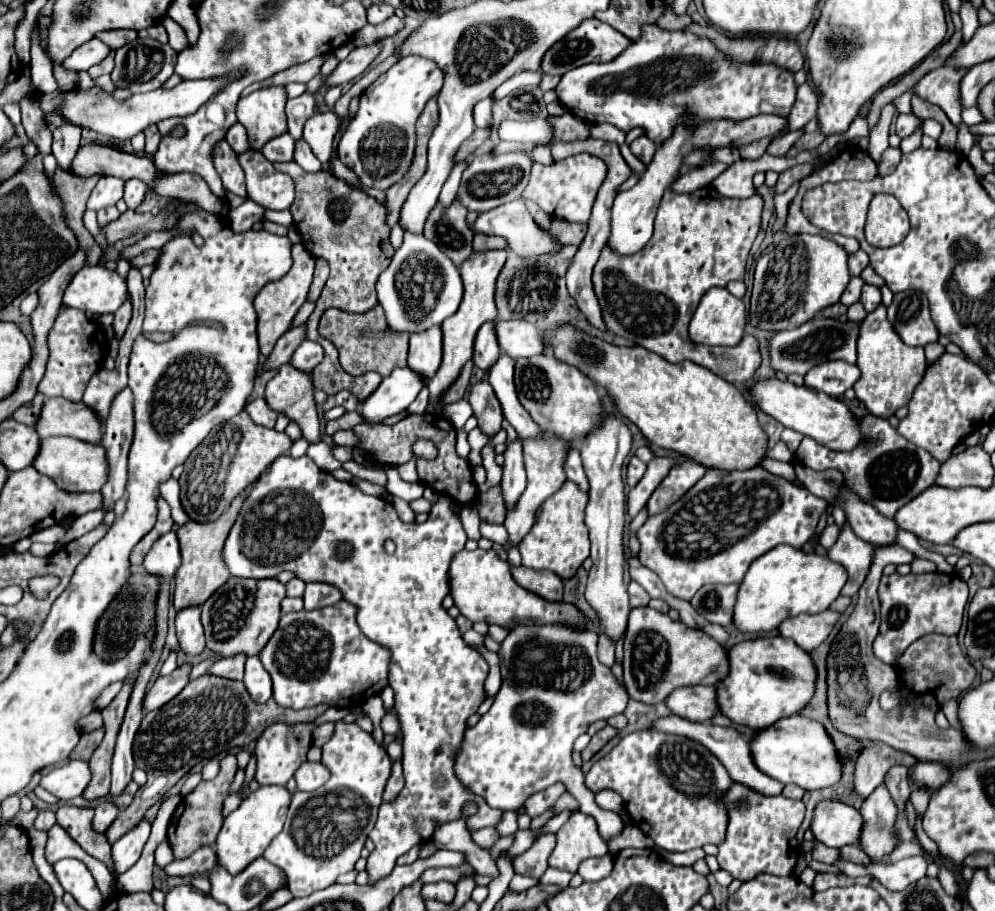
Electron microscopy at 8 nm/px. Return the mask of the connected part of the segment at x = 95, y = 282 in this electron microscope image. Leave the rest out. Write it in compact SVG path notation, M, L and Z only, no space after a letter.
M103 264L81 268L69 282L63 304L79 308L83 312L107 314L115 312L127 298L127 284L117 274L107 270Z

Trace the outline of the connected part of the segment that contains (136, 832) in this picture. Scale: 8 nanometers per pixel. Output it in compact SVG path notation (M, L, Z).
M143 820L143 824L139 824L139 828L133 828L131 832L127 832L123 838L119 838L111 846L115 876L127 872L139 860L141 850L149 838L149 832L151 832L151 826L147 820Z

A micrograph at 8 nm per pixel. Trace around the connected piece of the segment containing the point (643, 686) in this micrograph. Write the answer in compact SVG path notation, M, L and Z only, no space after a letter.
M649 606L631 608L623 648L623 674L627 694L645 704L663 702L679 686L713 686L729 672L727 650L715 638L703 630L685 626L681 620L671 620L667 614L661 614Z

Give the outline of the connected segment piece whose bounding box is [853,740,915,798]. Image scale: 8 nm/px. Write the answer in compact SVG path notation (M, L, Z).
M865 742L861 756L855 762L855 792L859 798L867 798L881 782L891 764L915 764L915 758L905 752L895 752L883 742Z

